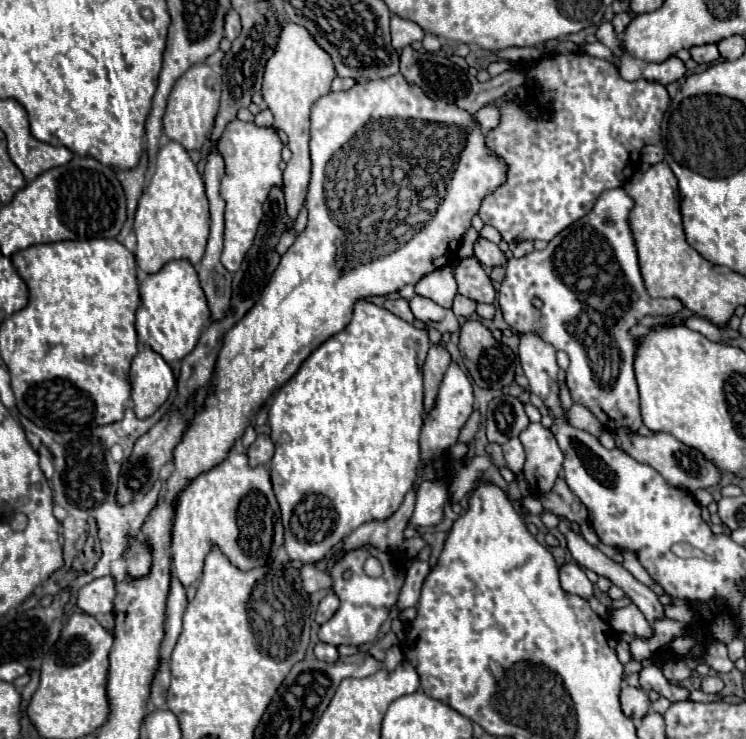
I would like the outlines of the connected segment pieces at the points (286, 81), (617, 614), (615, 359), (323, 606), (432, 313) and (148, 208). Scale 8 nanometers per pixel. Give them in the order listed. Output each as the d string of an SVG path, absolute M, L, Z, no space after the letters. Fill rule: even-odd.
M278 13L280 19L280 35L276 43L276 51L268 59L264 67L264 85L262 95L268 109L274 115L274 127L288 135L288 147L292 151L292 159L284 169L284 197L286 211L292 219L298 217L304 199L306 187L310 181L310 151L308 151L308 127L310 127L310 109L314 101L330 91L330 83L336 77L332 67L332 57L308 35L306 27L292 23L284 13Z
M634 603L626 605L624 609L610 611L610 625L614 631L624 631L632 637L640 637L640 639L654 637L652 625L644 619L644 615L640 613L640 609Z
M618 187L604 191L598 197L594 209L572 223L568 229L558 233L544 251L532 251L530 255L524 255L520 259L512 257L508 261L508 279L504 279L498 293L500 309L512 329L538 333L546 343L550 343L554 349L564 351L570 357L566 383L570 387L572 399L586 405L608 431L614 431L618 427L638 431L638 427L642 425L640 399L634 377L638 339L630 335L630 329L646 315L670 317L684 307L680 299L652 299L646 293L632 231L628 225L628 215L632 207L634 203L624 189ZM532 299L540 299L542 307L534 307Z
M336 595L324 597L324 599L320 601L320 605L318 605L318 611L316 611L316 623L318 623L318 625L326 623L326 621L338 611L338 607L340 607L340 601L338 601Z
M416 295L410 301L410 309L418 321L422 321L432 329L438 329L440 333L454 333L460 329L458 319L450 309L444 309L426 297Z
M168 141L160 147L154 175L138 201L134 229L138 237L136 263L146 273L156 273L174 259L190 259L192 263L202 259L210 233L208 199L204 193L204 179L180 143Z

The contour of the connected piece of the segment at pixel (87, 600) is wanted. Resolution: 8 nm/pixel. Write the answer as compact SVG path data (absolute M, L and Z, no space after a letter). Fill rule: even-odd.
M100 577L100 579L94 579L92 583L84 585L78 591L78 601L76 603L84 613L98 615L98 613L112 611L114 597L116 597L114 577Z

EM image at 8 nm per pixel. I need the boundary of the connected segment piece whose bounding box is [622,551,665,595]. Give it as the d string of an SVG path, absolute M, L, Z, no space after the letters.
M624 551L623 558L623 567L627 569L638 581L650 587L657 595L665 594L662 587L660 587L659 584L656 584L646 569L638 561L637 556L634 553Z

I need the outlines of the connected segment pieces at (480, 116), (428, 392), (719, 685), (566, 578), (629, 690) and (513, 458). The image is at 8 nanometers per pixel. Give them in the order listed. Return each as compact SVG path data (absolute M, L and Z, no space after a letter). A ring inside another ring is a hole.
M486 103L476 113L476 119L478 119L478 123L482 125L484 131L490 131L490 129L498 127L498 123L500 123L500 109L498 109L498 105L496 103Z
M430 345L428 357L423 365L423 387L424 387L424 409L432 409L434 399L436 399L436 391L440 385L440 379L444 375L444 371L450 365L450 353L444 345Z
M706 675L706 677L702 677L700 689L704 693L720 693L724 689L724 683L722 683L722 679L718 675Z
M566 563L560 567L560 583L564 591L582 599L590 599L594 595L594 585L576 563Z
M624 687L620 693L620 703L624 715L630 717L634 723L640 723L640 719L648 713L650 707L648 695L638 687Z
M512 437L508 443L502 445L502 451L504 451L504 461L506 461L506 467L518 475L524 467L524 461L526 461L526 455L524 455L524 447L520 443L518 437Z

